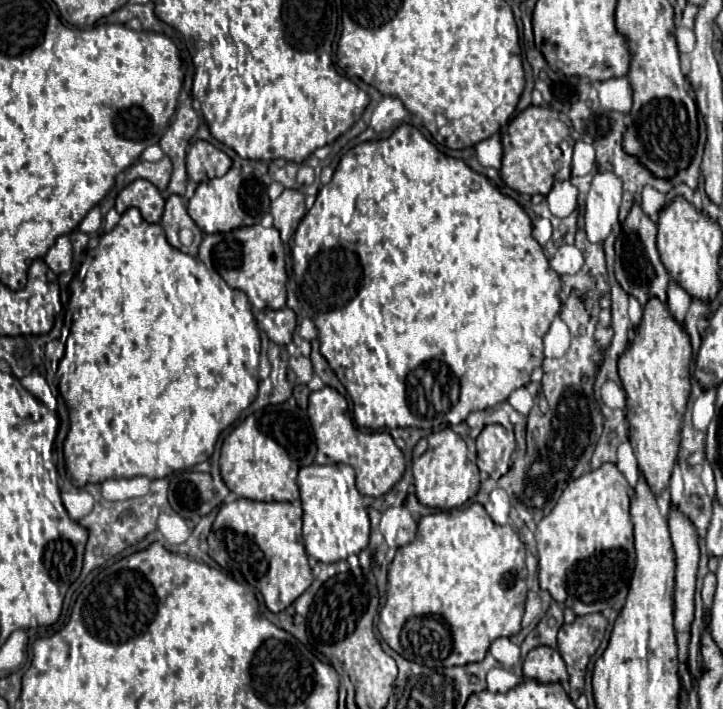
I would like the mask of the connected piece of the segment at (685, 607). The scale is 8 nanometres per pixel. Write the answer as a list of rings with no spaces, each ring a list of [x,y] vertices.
[[[670,508],[670,536],[672,536],[672,544],[674,544],[674,554],[676,554],[676,608],[674,608],[674,624],[676,624],[676,638],[678,638],[678,656],[680,660],[688,658],[688,642],[690,642],[690,620],[694,618],[694,586],[696,586],[696,570],[698,570],[698,538],[694,532],[694,526],[690,524],[690,520],[686,520],[686,516],[676,510]]]

